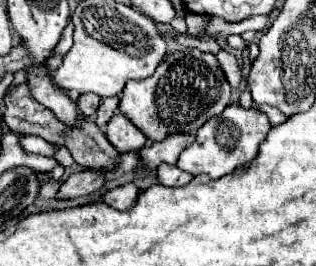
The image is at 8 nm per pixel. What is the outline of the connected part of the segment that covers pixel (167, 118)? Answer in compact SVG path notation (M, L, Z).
M185 48L173 54L167 54L165 60L157 66L155 74L145 80L131 80L121 96L119 110L125 114L149 140L165 140L171 134L195 134L209 118L219 116L231 102L231 86L225 72L221 70L215 54L201 52L199 48Z

